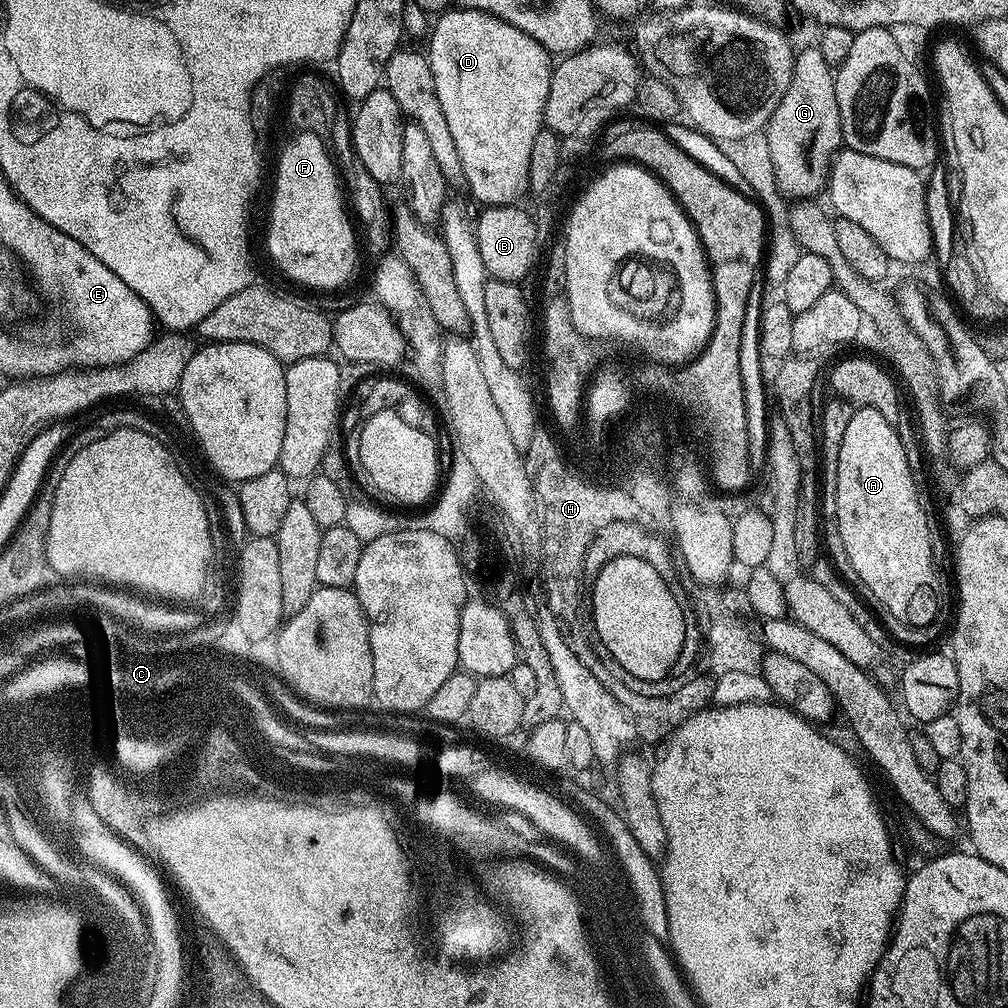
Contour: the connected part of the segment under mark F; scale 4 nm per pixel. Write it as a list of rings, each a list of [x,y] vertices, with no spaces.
[[[301,131],[295,135],[281,150],[276,164],[276,189],[272,192],[272,209],[268,212],[268,256],[296,284],[305,284],[308,288],[340,288],[356,268],[358,232],[346,207],[341,178],[325,137]]]

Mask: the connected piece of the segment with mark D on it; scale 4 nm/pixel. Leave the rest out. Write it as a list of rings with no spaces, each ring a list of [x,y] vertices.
[[[460,8],[459,10],[448,10],[439,17],[436,25],[430,28],[432,37],[428,40],[426,55],[428,65],[434,74],[434,90],[438,90],[438,102],[442,102],[442,110],[446,114],[446,122],[450,125],[450,135],[454,137],[454,143],[458,145],[458,158],[462,158],[462,170],[464,171],[464,183],[467,191],[472,191],[476,200],[481,200],[481,205],[495,206],[497,204],[515,205],[516,200],[523,192],[529,191],[528,167],[530,166],[530,145],[534,142],[534,134],[538,134],[544,124],[544,107],[546,106],[546,94],[550,94],[550,78],[554,67],[553,57],[530,34],[522,34],[514,26],[510,26],[505,20],[491,16],[485,12],[479,12],[477,8]]]

